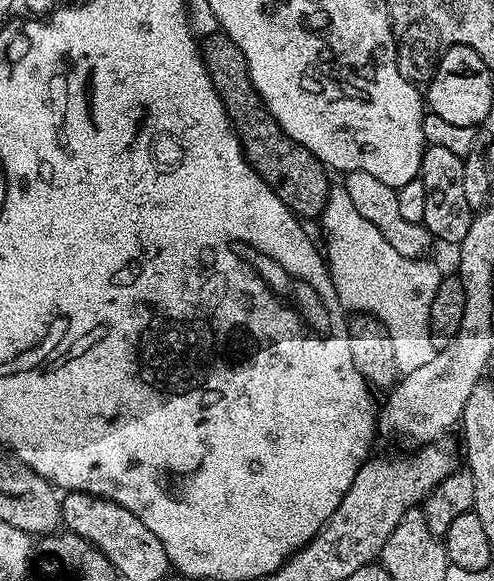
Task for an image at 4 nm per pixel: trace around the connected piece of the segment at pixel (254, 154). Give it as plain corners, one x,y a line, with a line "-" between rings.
218,33
207,38
204,43
204,58
208,77
212,77
212,85
226,107
230,124
242,142
242,151
250,167
288,205
288,209
300,219
318,219
326,208
326,194
329,193
332,180
325,163
319,161
304,145
292,141
284,129
272,117
272,113
264,105
256,85
252,85
252,77
248,69
248,61
244,61
244,53
240,53
240,45
228,36

